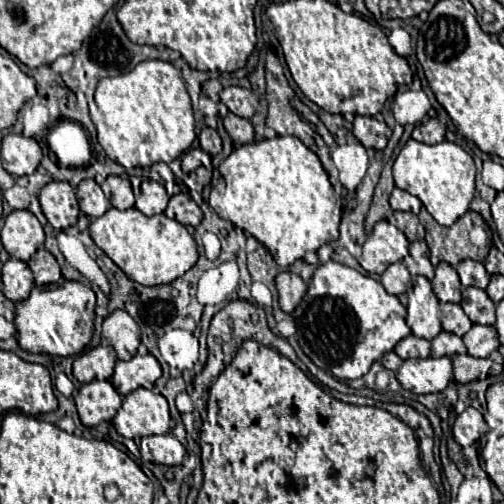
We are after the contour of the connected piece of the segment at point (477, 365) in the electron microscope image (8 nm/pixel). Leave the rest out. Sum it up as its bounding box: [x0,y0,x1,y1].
[453,354,493,384]

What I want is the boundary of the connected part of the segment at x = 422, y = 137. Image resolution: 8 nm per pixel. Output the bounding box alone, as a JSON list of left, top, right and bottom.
[413,118,445,144]

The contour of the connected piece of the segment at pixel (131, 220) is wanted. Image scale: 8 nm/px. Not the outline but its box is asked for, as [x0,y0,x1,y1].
[89,208,199,286]

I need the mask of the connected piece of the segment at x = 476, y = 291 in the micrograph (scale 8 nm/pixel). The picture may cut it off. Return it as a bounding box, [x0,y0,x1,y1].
[461,286,495,326]

